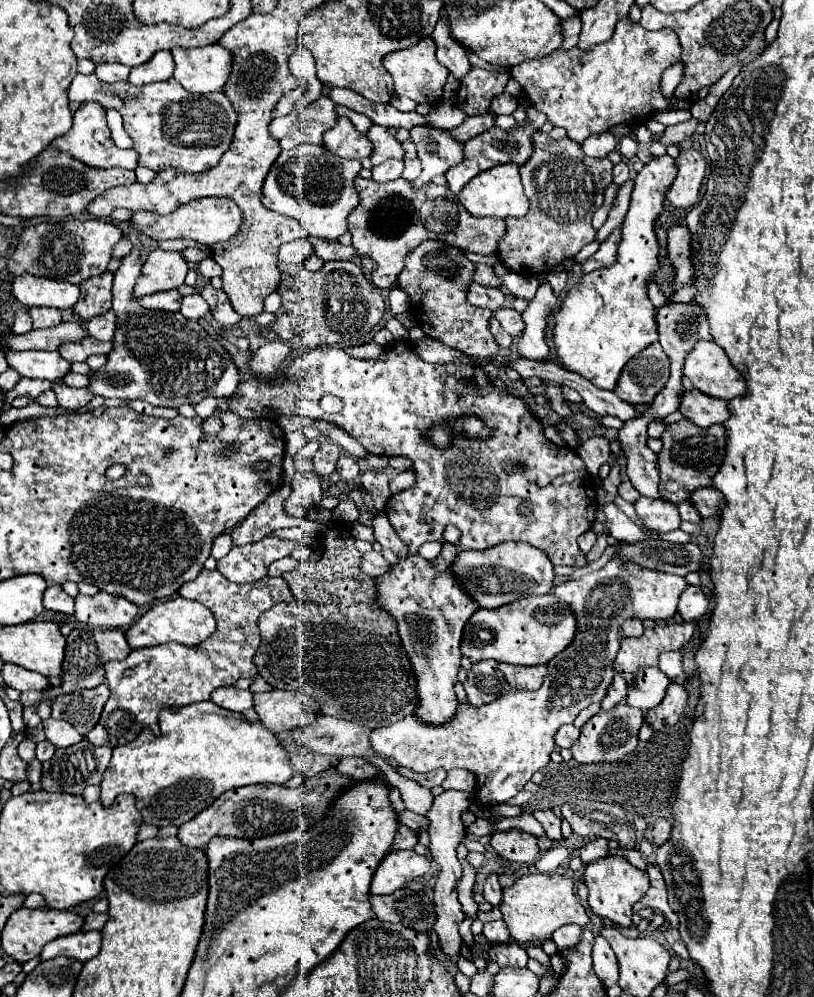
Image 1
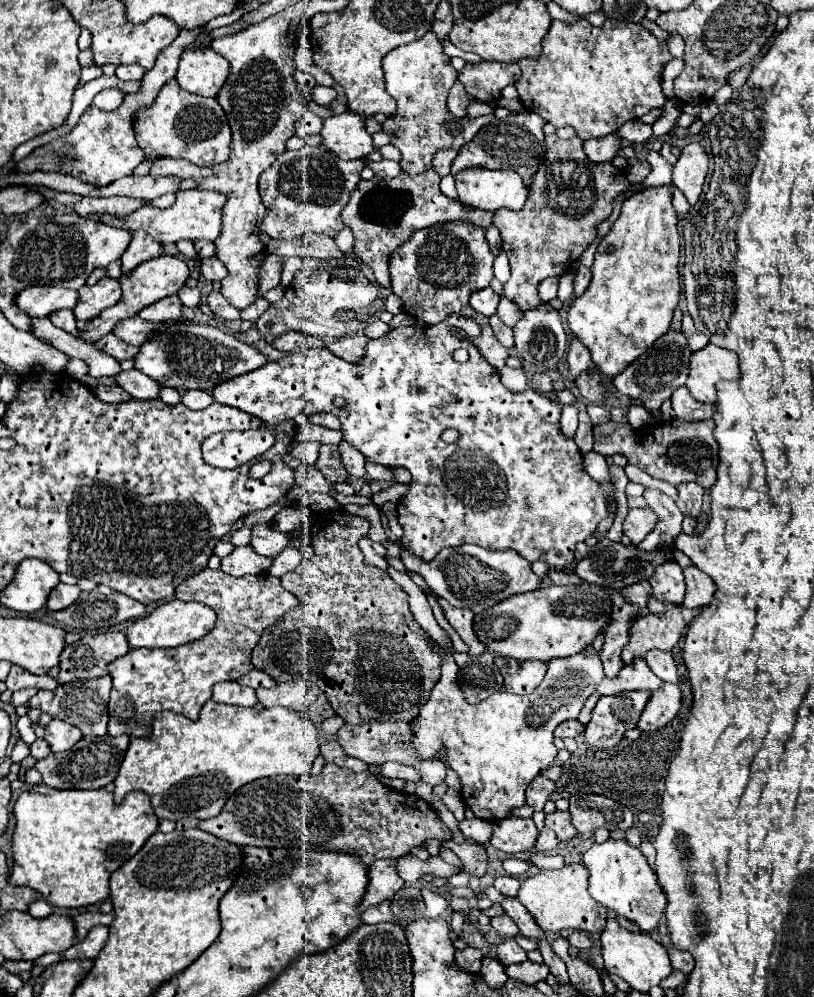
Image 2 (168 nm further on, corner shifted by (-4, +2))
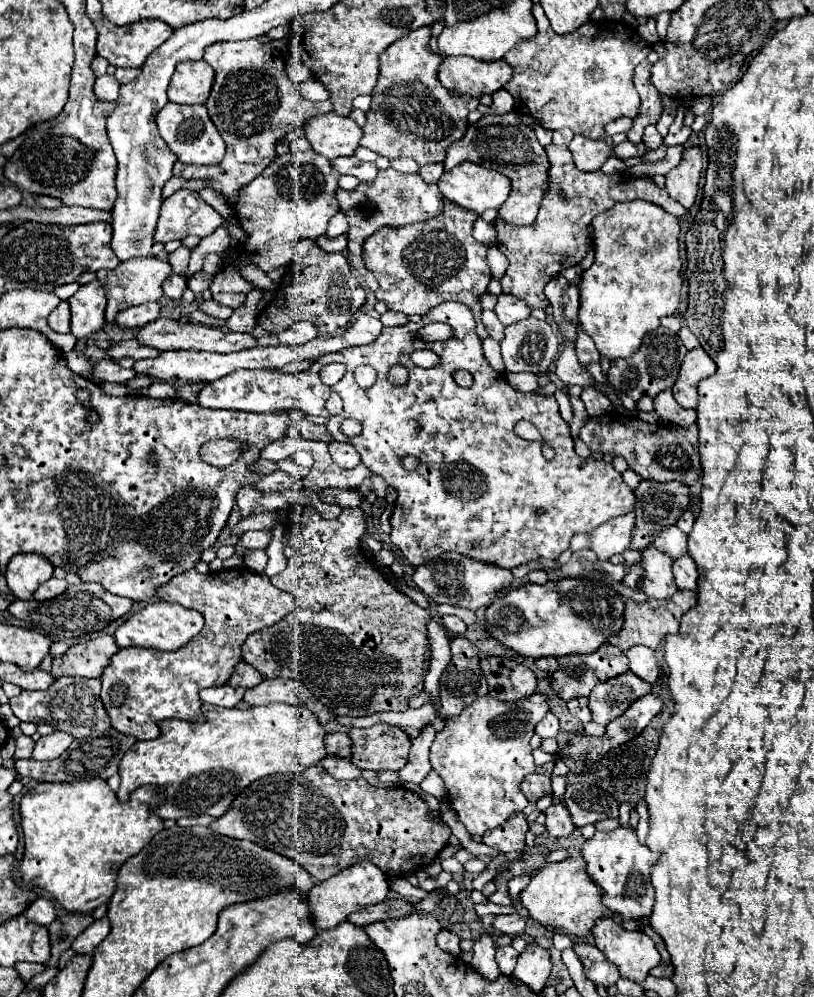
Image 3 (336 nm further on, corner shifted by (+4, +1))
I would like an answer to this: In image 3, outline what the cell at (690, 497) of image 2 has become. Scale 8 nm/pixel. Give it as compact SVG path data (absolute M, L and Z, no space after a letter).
M642 480L638 484L638 488L634 490L636 502L634 502L634 516L636 516L636 526L632 530L632 542L630 542L630 550L644 550L650 542L652 536L658 534L660 530L664 530L666 526L672 526L678 522L678 518L682 516L682 512L688 508L690 504L690 496L688 496L688 486L680 484L680 482L654 482L654 480Z

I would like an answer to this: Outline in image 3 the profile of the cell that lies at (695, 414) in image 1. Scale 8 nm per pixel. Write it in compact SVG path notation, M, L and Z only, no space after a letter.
M664 390L654 398L654 412L670 424L676 426L690 426L696 422L696 410L686 410L676 404L672 390Z

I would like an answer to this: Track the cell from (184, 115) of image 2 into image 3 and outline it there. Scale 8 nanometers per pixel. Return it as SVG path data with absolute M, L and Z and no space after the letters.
M168 102L160 114L156 116L156 124L160 130L160 136L168 144L168 148L178 156L184 164L218 164L224 158L224 140L216 126L212 124L206 106L202 104L172 104Z

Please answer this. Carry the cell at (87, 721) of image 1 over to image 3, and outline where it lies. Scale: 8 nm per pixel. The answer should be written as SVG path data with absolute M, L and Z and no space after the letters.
M56 678L48 690L22 690L16 698L10 700L10 706L22 722L50 724L74 738L86 738L92 732L102 734L110 730L110 718L100 700L100 678Z

